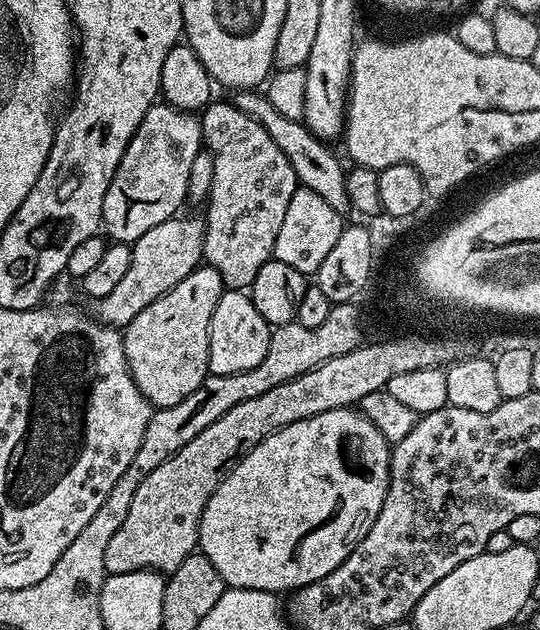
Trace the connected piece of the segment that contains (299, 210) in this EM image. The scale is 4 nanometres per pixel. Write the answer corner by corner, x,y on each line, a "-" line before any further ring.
298,188
290,200
290,208
286,208
278,240
274,240
273,259
282,264
290,264
290,268
298,268
298,272
306,276
315,275
345,227
345,219
334,208
330,208
330,204
326,204
318,192

